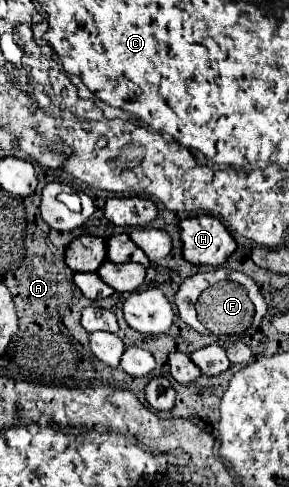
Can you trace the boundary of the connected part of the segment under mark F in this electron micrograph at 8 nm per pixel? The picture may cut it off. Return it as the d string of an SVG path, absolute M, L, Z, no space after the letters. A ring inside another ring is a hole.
M226 269L226 277L228 279L218 281L212 287L208 287L196 301L196 311L198 311L200 323L210 333L216 333L216 335L234 335L234 333L246 331L254 321L256 307L266 307L258 285L250 277L246 277L240 271L230 271L228 273L228 269Z

